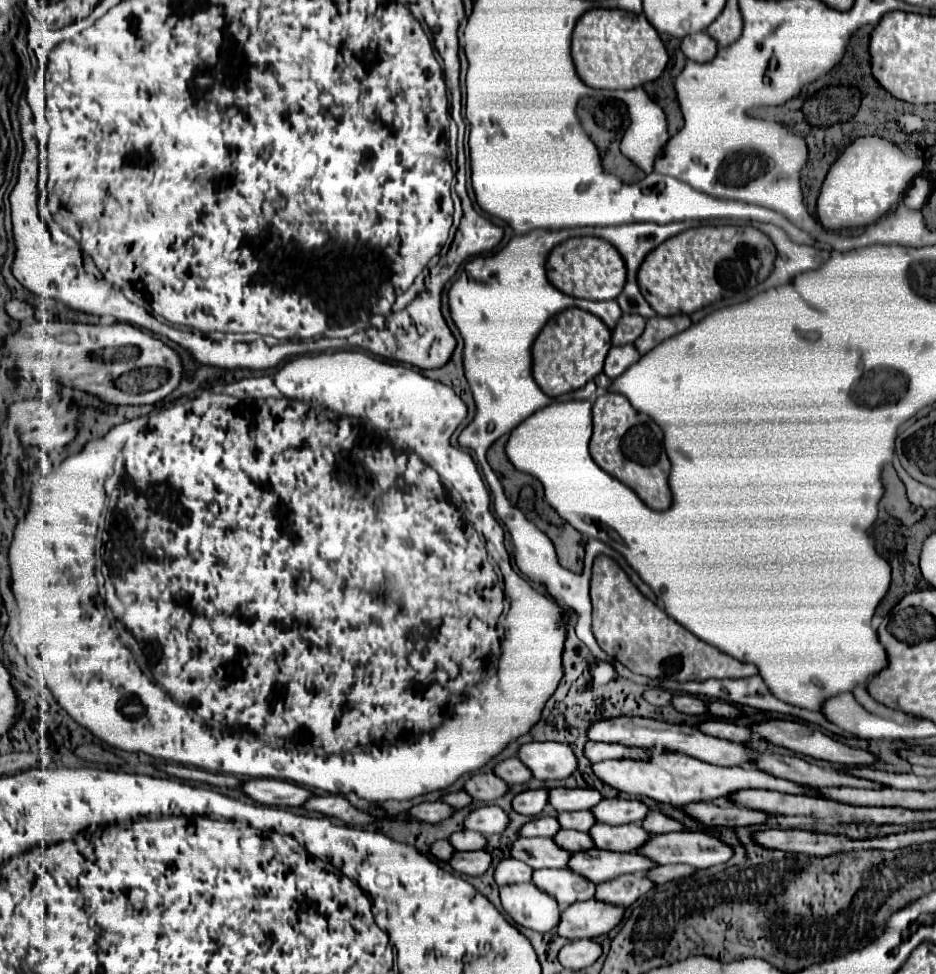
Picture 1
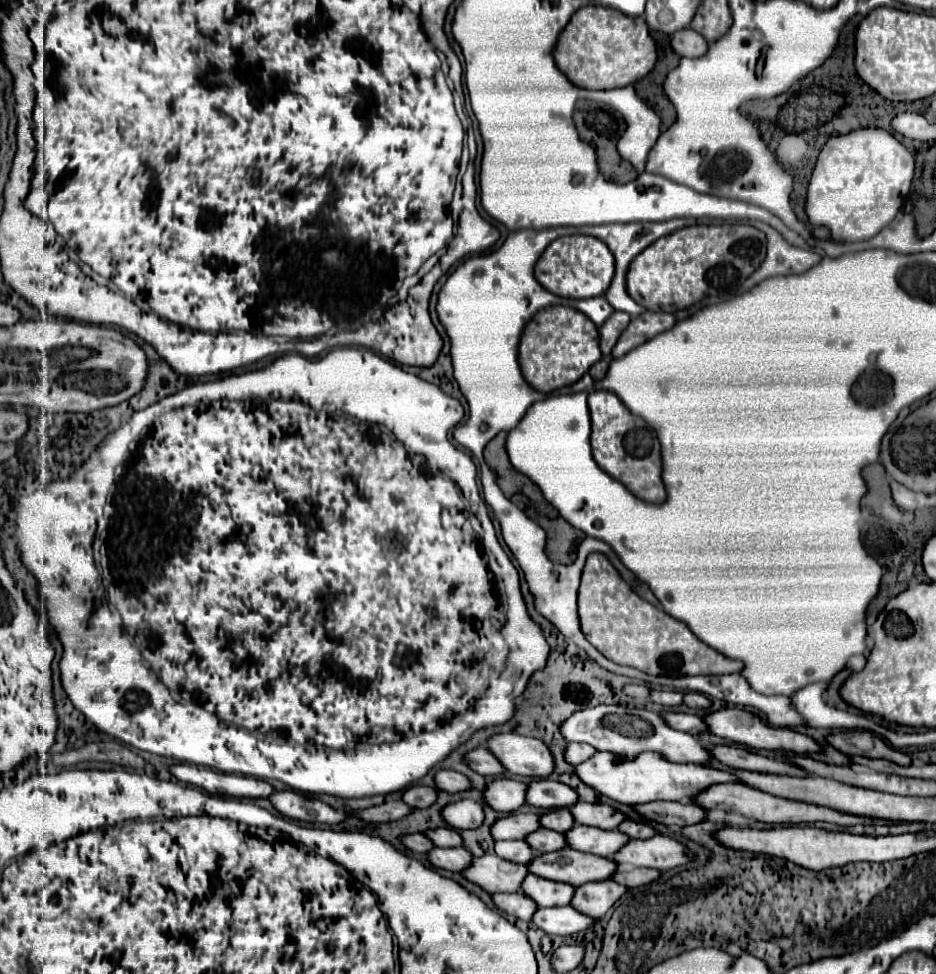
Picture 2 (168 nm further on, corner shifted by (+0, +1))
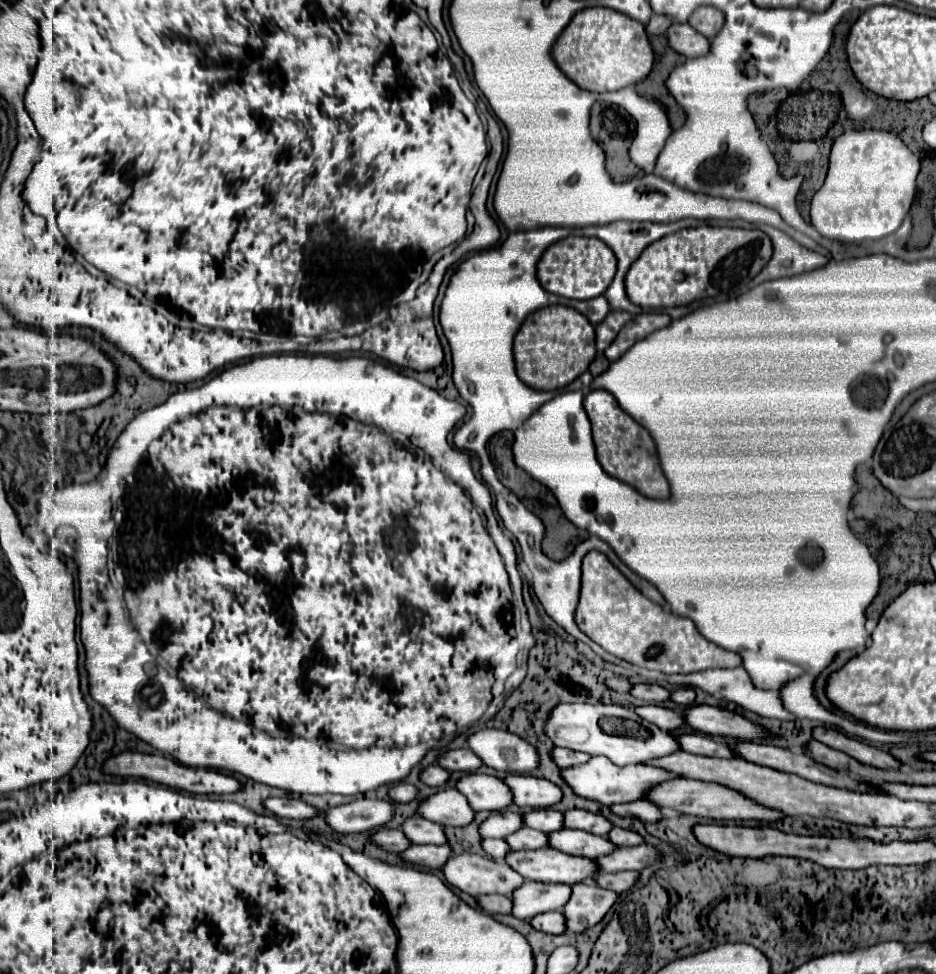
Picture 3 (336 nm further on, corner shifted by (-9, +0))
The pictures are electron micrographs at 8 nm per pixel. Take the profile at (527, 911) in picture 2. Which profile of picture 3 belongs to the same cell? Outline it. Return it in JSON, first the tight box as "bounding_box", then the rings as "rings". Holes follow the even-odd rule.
{"bounding_box":[478,894,512,914],"rings":[[[486,894],[478,898],[480,906],[488,914],[510,914],[512,912],[512,898],[502,894]]]}

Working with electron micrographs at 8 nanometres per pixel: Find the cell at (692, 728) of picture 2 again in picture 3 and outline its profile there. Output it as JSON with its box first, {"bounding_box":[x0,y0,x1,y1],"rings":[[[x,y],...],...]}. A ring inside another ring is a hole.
{"bounding_box":[634,704,686,732],"rings":[[[646,704],[646,706],[638,706],[634,708],[638,716],[642,716],[644,720],[656,724],[658,728],[664,728],[668,732],[674,732],[674,730],[680,730],[686,726],[684,722],[684,714],[680,712],[674,712],[670,708],[664,708],[664,706],[652,706],[652,704]]]}

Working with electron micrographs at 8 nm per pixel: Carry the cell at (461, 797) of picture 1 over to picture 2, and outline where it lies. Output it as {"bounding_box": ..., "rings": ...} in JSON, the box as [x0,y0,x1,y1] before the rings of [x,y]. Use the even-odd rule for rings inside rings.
{"bounding_box":[403,785,437,807],"rings":[[[413,785],[403,793],[403,801],[409,807],[429,807],[437,799],[437,789],[435,787],[423,787],[423,785]]]}

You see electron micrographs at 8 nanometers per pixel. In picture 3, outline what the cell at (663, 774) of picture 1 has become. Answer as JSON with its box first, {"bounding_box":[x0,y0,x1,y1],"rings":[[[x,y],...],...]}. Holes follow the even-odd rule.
{"bounding_box":[562,756,680,806],"rings":[[[594,756],[586,764],[566,768],[566,770],[562,770],[562,776],[566,778],[566,782],[572,786],[572,790],[578,796],[582,796],[586,800],[596,800],[596,802],[606,804],[606,806],[644,800],[656,784],[662,784],[670,778],[680,778],[680,776],[672,776],[672,772],[664,772],[662,768],[656,768],[656,766],[650,766],[650,764],[634,764],[634,766],[620,768],[604,756]]]}

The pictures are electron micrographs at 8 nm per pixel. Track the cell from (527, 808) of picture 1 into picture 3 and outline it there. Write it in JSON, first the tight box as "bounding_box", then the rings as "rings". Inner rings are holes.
{"bounding_box":[456,774,512,812],"rings":[[[468,774],[464,776],[456,788],[468,798],[470,806],[480,812],[500,812],[512,806],[512,792],[504,784],[502,778],[488,776],[488,774]]]}

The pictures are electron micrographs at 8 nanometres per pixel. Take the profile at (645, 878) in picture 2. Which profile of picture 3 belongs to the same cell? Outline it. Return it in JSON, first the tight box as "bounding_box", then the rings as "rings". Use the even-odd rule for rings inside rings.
{"bounding_box":[596,872,640,894],"rings":[[[616,872],[616,874],[600,874],[596,878],[596,884],[600,888],[608,888],[622,894],[632,886],[636,886],[638,880],[640,880],[640,872]]]}

